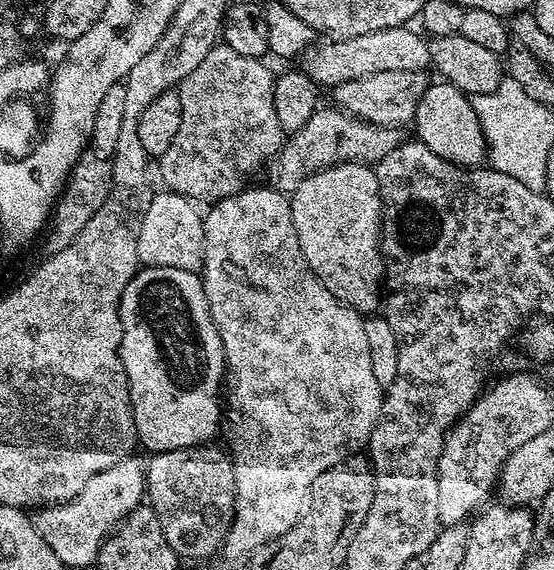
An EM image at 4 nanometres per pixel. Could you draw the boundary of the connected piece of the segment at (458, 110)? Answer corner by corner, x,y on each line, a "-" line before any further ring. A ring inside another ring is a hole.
451,84
429,85
428,91
416,105
415,137
425,142
438,154
460,166
479,166
488,154
488,142
482,132
482,124
472,107
472,98

